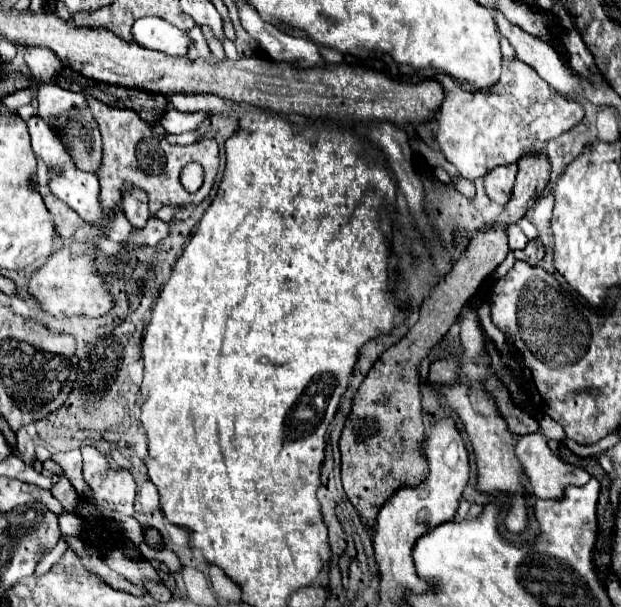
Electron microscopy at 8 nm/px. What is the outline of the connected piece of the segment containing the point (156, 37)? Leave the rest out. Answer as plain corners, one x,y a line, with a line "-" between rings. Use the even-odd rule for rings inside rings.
159,17
137,19
133,25
133,33
139,45
147,49
159,49
161,53
171,57
185,57
191,47
191,39
185,31

